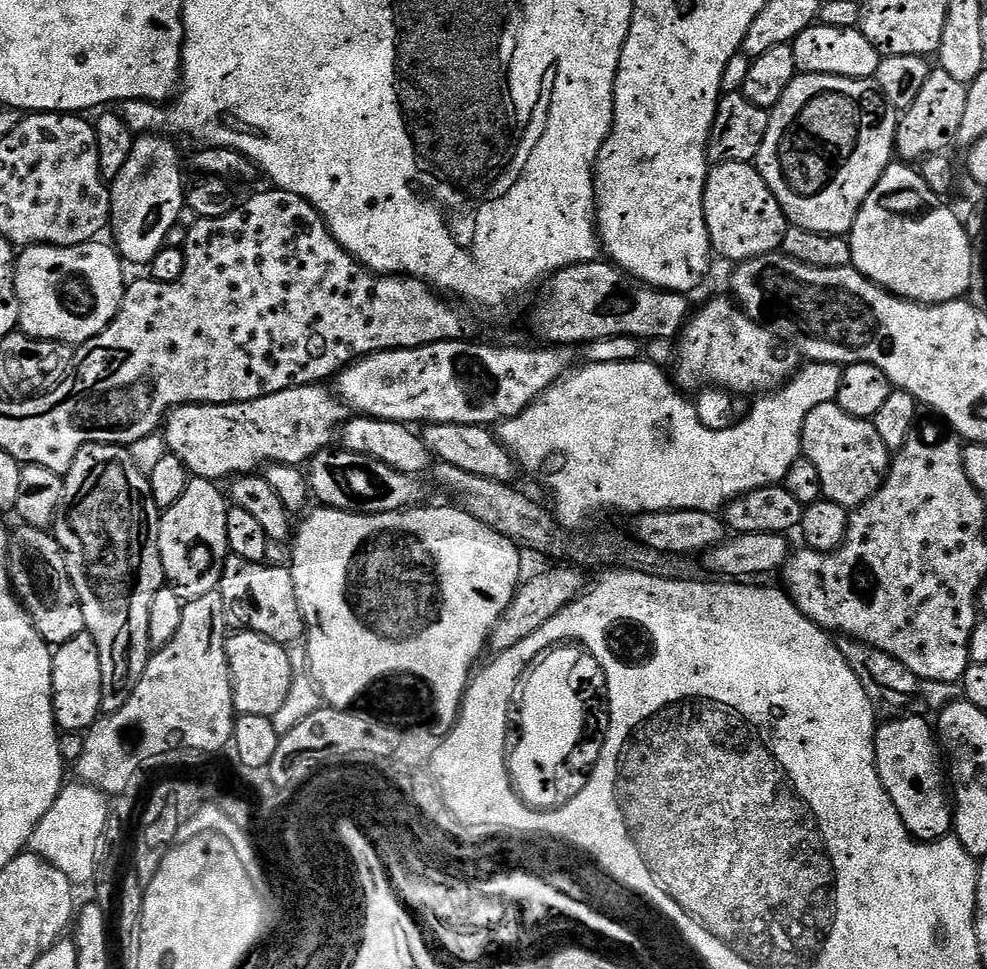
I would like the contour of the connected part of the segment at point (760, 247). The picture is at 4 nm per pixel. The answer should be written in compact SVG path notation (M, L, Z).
M751 163L717 164L709 171L704 187L704 217L713 253L731 262L781 251L790 227L772 187L761 178L760 168Z

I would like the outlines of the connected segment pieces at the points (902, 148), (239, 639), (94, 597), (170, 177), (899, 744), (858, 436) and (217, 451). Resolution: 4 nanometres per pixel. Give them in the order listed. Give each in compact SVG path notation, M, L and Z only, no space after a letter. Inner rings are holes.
M940 67L929 71L922 90L918 90L918 98L914 98L914 102L903 109L899 117L895 155L904 162L919 162L925 156L947 153L947 148L957 143L956 135L962 126L962 117L966 115L967 101L967 84L958 82Z
M236 630L224 641L232 693L239 715L274 716L290 693L291 663L285 645L274 642L257 632Z
M87 444L86 446L82 446L76 451L76 456L72 460L70 470L62 479L64 482L62 500L60 502L60 508L56 512L56 518L52 522L51 531L56 537L58 546L64 552L66 570L70 574L70 582L74 582L74 590L78 594L78 602L82 602L82 618L84 619L85 629L94 638L94 642L98 646L98 654L102 658L101 713L117 712L118 710L122 710L122 706L126 706L126 698L130 698L134 686L138 686L138 682L148 665L148 657L152 648L152 643L150 642L150 602L154 602L154 594L158 594L158 590L165 587L166 584L162 558L158 550L158 532L160 530L161 513L158 511L154 498L152 497L147 475L140 472L134 466L131 451L127 447L118 444Z
M140 134L133 139L126 166L111 181L112 244L121 259L129 265L149 265L165 244L172 228L185 211L185 173L180 173L180 152L164 134Z
M920 716L881 723L876 729L876 769L908 833L917 840L940 840L952 832L952 809L946 795L946 772L933 725Z
M835 402L814 406L814 410L806 414L800 447L802 455L814 462L818 478L822 478L823 499L838 502L849 510L865 504L888 475L890 453L882 438L878 438L878 430L871 419L854 418Z
M323 383L294 386L241 404L179 404L168 413L162 425L164 443L167 451L177 456L193 477L213 482L247 476L269 464L307 465L316 453L331 445L328 443L350 416L350 409L337 398L335 391L327 392L324 388L327 387Z

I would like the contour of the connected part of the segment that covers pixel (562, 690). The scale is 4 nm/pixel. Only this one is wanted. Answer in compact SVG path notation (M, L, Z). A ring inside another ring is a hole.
M576 638L563 640L555 646L546 646L520 668L520 676L516 676L516 684L512 684L512 696L508 696L508 704L504 704L504 725L508 727L504 732L504 744L500 744L500 765L504 767L504 780L508 780L508 792L512 792L514 808L520 808L523 812L532 812L532 816L556 816L556 812L564 812L564 808L569 808L571 804L576 804L584 792L588 792L588 784L592 784L592 779L596 777L596 768L600 768L598 761L604 760L604 748L600 748L598 733L608 718L610 712L610 702L608 702L608 692L610 692L610 676L612 671L609 667L603 668L598 658L587 647L584 642Z

